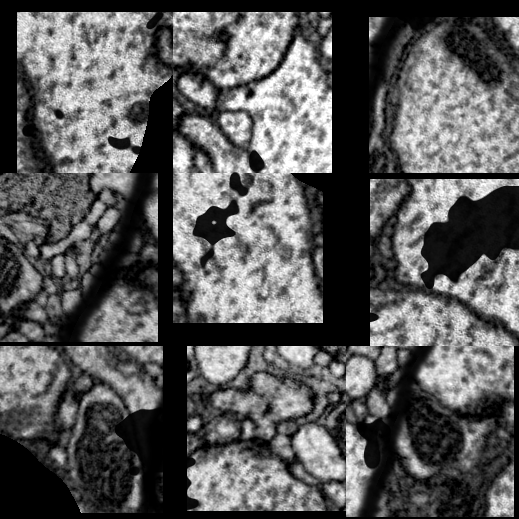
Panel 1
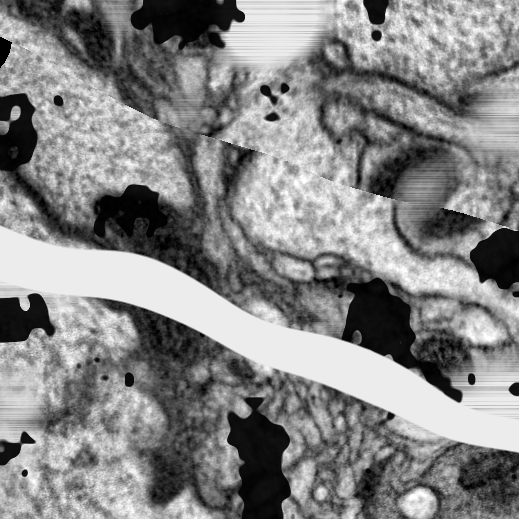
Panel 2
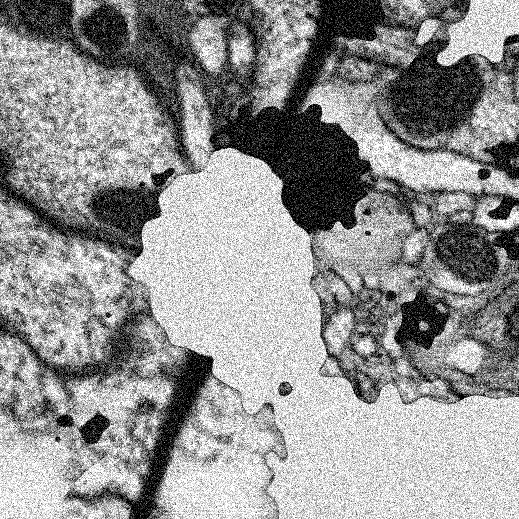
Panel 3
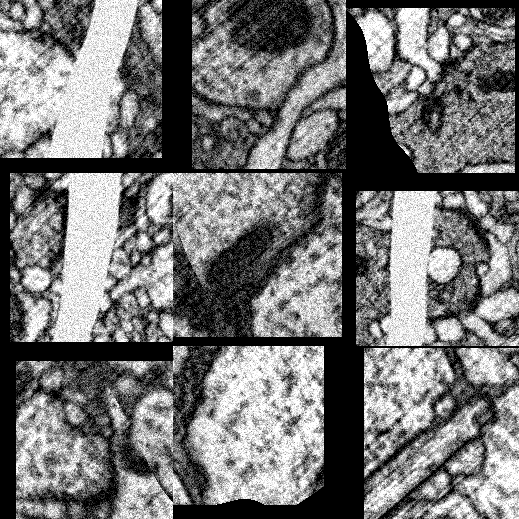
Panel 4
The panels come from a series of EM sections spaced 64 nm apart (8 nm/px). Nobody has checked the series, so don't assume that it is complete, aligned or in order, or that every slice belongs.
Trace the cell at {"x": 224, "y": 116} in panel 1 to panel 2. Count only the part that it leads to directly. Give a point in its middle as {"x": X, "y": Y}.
{"x": 341, "y": 119}

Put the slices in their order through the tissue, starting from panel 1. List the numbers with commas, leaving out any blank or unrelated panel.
1, 4, 2, 3

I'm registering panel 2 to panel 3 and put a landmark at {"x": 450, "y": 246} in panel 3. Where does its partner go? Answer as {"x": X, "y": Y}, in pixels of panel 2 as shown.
{"x": 432, "y": 354}

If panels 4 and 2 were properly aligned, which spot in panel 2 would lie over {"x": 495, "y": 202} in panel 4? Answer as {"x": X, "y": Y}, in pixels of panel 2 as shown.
{"x": 338, "y": 491}

